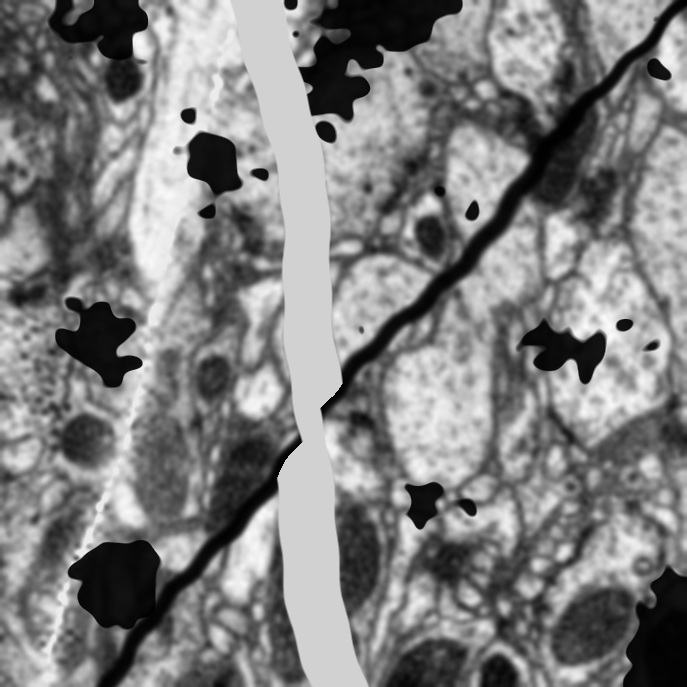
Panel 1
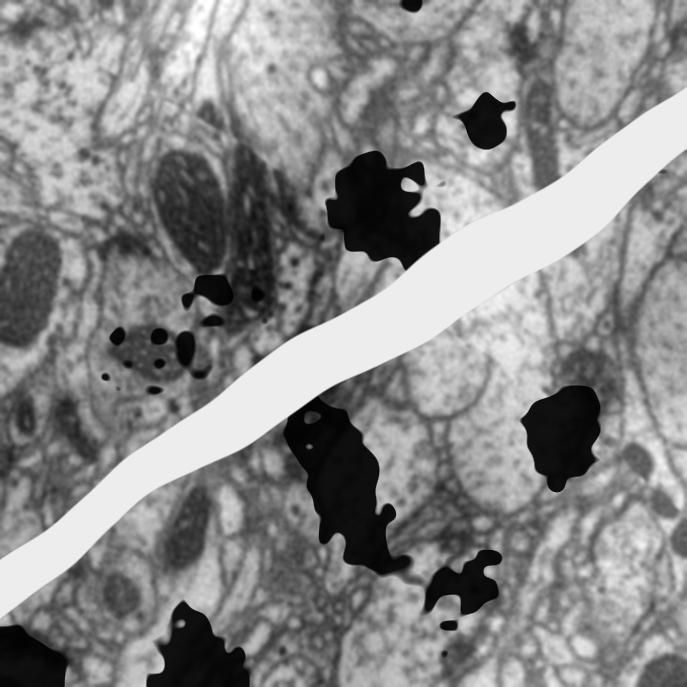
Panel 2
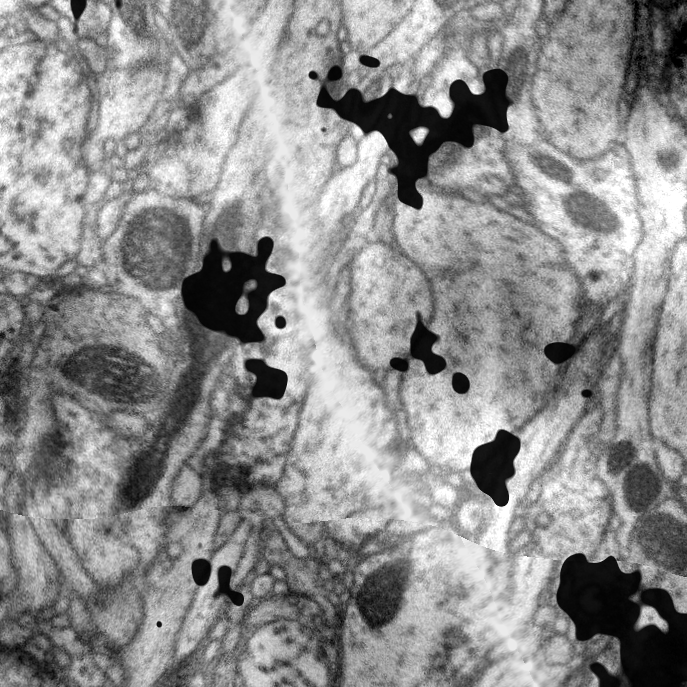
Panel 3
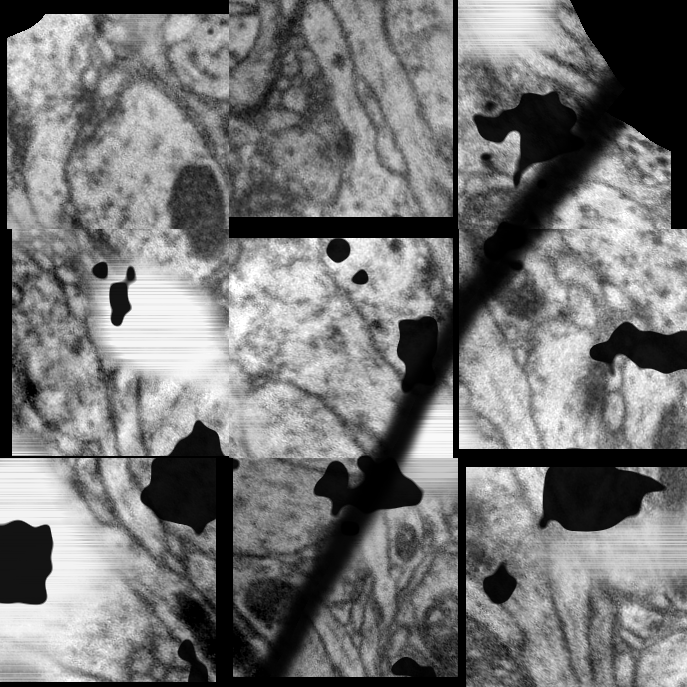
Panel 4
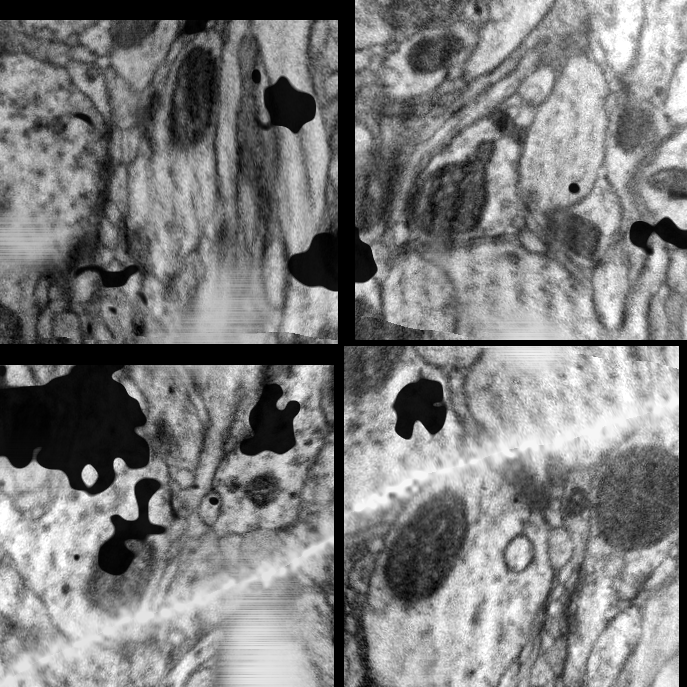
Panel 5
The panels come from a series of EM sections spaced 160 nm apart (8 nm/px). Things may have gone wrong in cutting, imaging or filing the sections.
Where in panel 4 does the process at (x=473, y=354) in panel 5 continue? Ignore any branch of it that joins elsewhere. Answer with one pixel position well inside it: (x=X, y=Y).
(x=294, y=442)

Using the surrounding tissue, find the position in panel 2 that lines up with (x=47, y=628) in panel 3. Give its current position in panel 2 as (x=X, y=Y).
(x=61, y=615)

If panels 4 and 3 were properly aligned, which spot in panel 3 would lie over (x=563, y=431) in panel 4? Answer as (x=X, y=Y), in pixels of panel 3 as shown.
(x=221, y=126)

